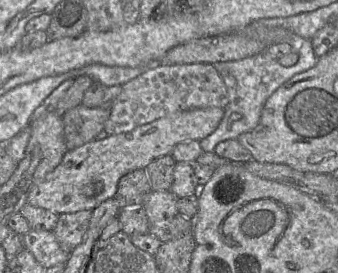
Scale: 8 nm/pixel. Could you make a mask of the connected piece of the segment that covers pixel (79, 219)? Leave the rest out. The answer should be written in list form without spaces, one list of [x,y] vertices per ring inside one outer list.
[[[90,210],[59,215],[53,232],[65,250],[71,252],[82,243],[88,231],[91,216]]]

